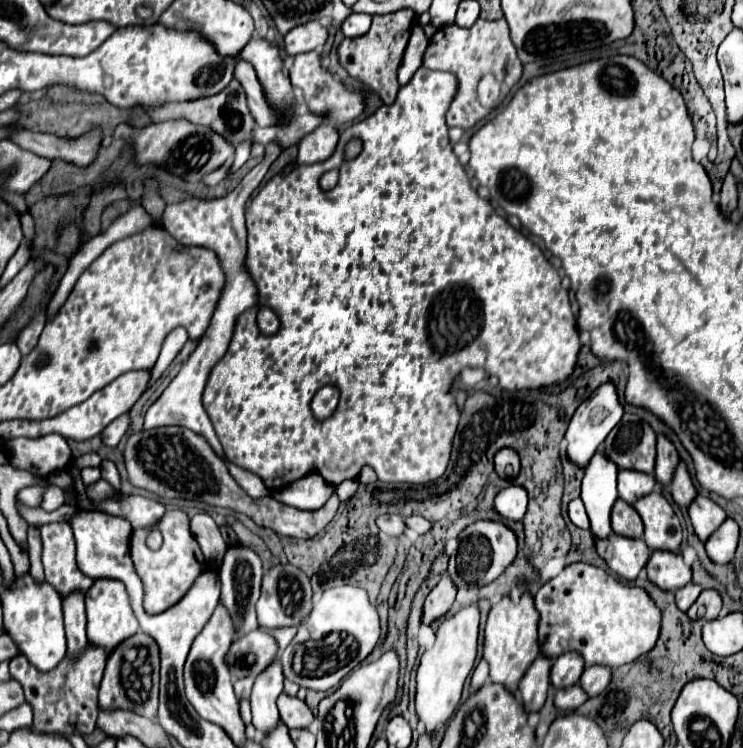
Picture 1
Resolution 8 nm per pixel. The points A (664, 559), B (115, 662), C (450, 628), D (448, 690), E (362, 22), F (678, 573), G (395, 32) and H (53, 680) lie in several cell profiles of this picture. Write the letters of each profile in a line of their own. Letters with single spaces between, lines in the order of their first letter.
A F
B
C D
E
G
H

